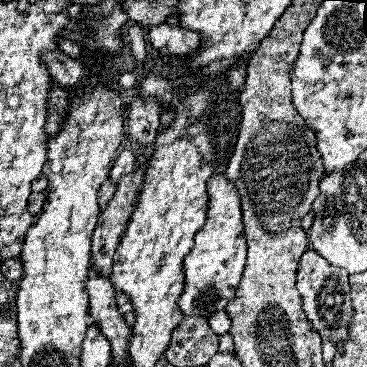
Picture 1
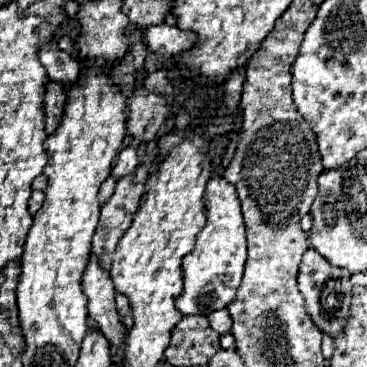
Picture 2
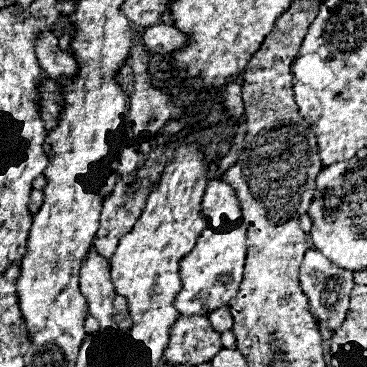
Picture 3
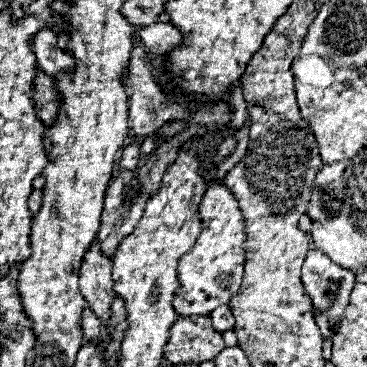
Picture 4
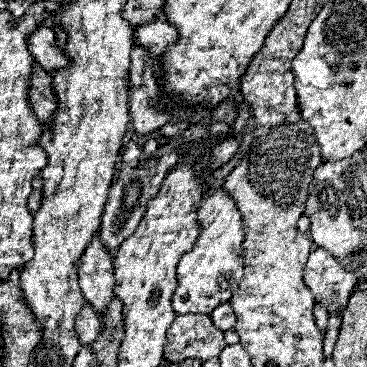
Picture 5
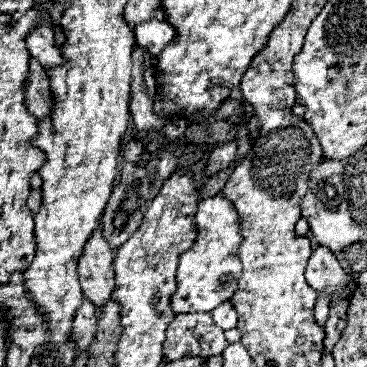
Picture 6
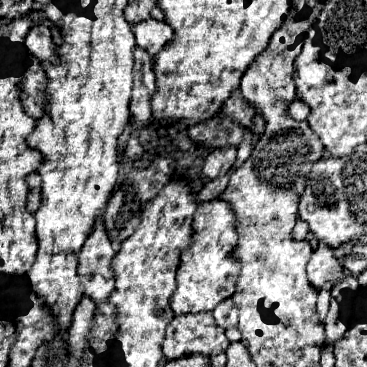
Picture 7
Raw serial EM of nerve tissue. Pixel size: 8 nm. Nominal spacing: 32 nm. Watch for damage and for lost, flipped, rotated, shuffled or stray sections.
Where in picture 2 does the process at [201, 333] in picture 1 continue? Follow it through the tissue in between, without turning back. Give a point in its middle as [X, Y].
[193, 343]

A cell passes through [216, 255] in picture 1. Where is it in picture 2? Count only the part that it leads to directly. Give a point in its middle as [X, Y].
[212, 274]

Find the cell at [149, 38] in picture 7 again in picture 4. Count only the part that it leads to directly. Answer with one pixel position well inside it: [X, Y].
[160, 38]

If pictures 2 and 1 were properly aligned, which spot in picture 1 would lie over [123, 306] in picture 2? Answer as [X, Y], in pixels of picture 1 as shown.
[123, 306]

